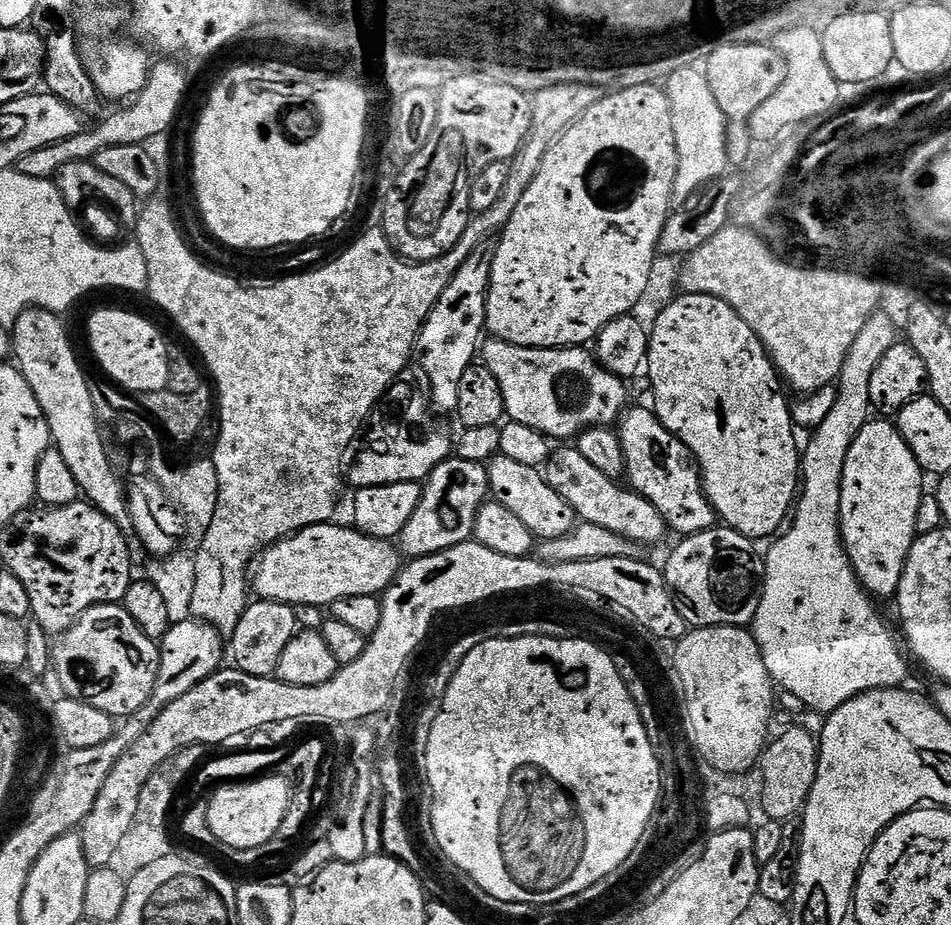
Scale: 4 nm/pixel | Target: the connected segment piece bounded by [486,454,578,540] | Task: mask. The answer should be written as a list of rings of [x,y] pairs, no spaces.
[[[499,454],[493,456],[486,467],[491,495],[499,504],[506,506],[506,510],[518,514],[519,520],[532,531],[533,537],[540,540],[562,538],[576,527],[576,511],[570,506],[570,502],[566,502],[566,498],[562,498],[562,494],[558,494],[558,490],[554,490],[544,481],[544,474],[540,468],[522,466]]]

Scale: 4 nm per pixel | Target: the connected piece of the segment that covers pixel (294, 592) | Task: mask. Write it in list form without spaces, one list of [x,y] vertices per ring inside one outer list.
[[[329,522],[326,524],[319,524],[318,526],[310,526],[306,530],[296,532],[293,536],[287,536],[284,540],[277,540],[270,548],[265,548],[262,555],[259,557],[258,563],[254,568],[254,592],[261,600],[277,600],[283,604],[291,604],[293,606],[301,606],[300,604],[309,604],[312,608],[320,608],[323,606],[330,606],[334,602],[338,602],[338,598],[354,598],[355,596],[380,596],[387,592],[393,582],[396,581],[396,576],[399,574],[402,567],[402,553],[393,541],[379,540],[373,536],[368,536],[365,532],[356,531],[355,527],[347,526],[343,528],[337,522]]]

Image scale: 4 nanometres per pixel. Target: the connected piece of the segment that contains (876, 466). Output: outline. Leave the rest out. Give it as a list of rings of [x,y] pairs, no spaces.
[[[872,418],[854,438],[850,454],[846,454],[846,466],[842,470],[842,506],[840,507],[840,537],[846,554],[852,563],[854,574],[860,580],[864,591],[873,598],[891,601],[902,582],[902,570],[906,558],[912,549],[912,543],[918,539],[916,523],[918,506],[926,494],[924,488],[926,473],[920,467],[918,458],[902,438],[900,429],[888,418]]]

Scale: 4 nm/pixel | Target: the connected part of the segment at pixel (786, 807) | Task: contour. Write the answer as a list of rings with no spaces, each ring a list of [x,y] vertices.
[[[788,728],[780,737],[773,739],[760,756],[760,804],[769,821],[788,822],[792,815],[803,813],[804,803],[816,777],[818,740],[804,728]]]

